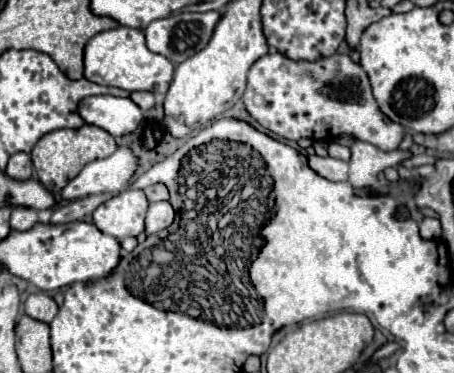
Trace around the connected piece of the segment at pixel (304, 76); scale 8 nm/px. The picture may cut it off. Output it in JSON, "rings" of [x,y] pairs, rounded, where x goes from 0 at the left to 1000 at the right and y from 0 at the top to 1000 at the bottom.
{"rings":[[[593,139],[553,177],[535,273],[557,322],[641,381],[663,370],[733,381],[742,365],[764,359],[861,408],[879,397],[892,365],[883,332],[848,316],[822,263],[804,188],[769,145],[738,139],[698,166],[654,166],[619,139]]]}

